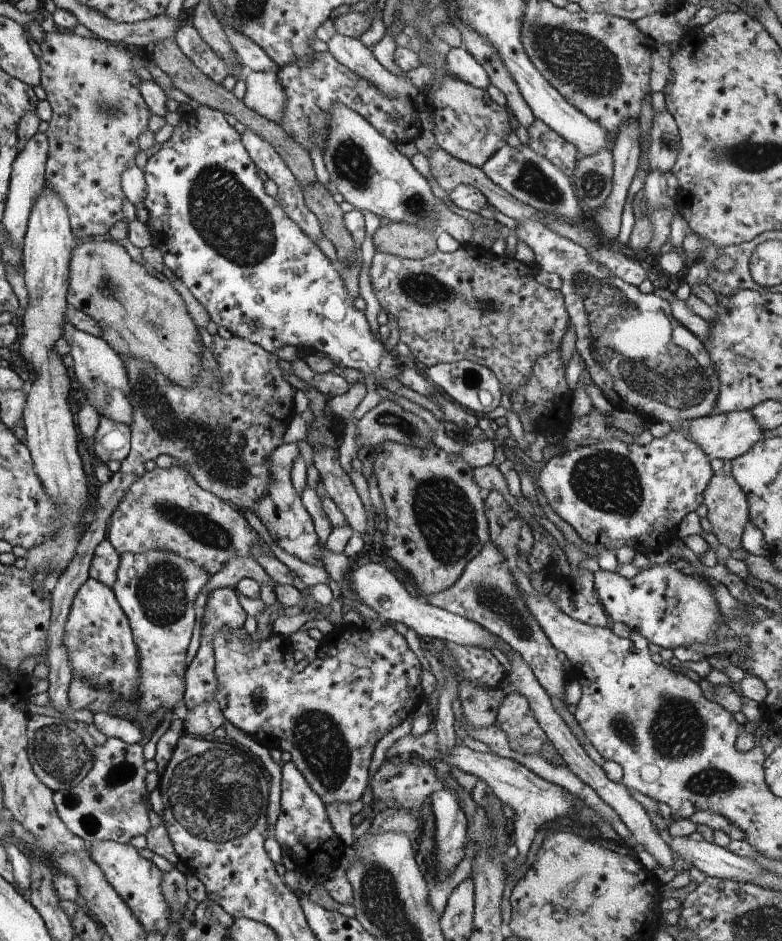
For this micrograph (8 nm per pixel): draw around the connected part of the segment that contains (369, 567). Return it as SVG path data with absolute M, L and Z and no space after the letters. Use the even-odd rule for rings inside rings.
M375 560L374 562L358 566L358 568L354 568L352 563L347 576L350 578L355 596L361 598L365 604L378 612L382 622L389 620L399 624L401 628L413 628L418 635L428 636L428 638L438 638L442 641L452 640L452 642L456 642L458 645L467 647L480 647L488 650L497 648L508 657L516 654L516 650L512 647L510 648L510 646L500 648L502 639L492 634L481 624L469 618L448 612L440 607L435 607L422 598L414 598L404 585L398 581L396 575L382 562Z

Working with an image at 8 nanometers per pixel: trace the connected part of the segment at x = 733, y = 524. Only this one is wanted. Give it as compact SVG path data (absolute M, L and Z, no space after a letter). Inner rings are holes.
M713 473L708 486L704 489L703 503L706 504L707 518L712 525L718 541L726 545L730 552L741 546L744 527L749 520L749 506L746 494L732 475Z

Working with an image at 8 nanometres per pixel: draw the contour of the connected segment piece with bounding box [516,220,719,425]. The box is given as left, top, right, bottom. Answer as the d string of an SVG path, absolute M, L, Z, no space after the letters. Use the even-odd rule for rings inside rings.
M518 221L518 239L523 240L535 254L536 262L546 272L561 276L561 293L565 307L577 334L576 348L594 384L619 411L633 411L647 423L666 420L670 425L705 417L713 412L719 391L719 380L706 350L692 331L674 318L671 304L652 293L642 293L636 285L614 276L607 268L588 256L579 244L552 232L540 221Z

